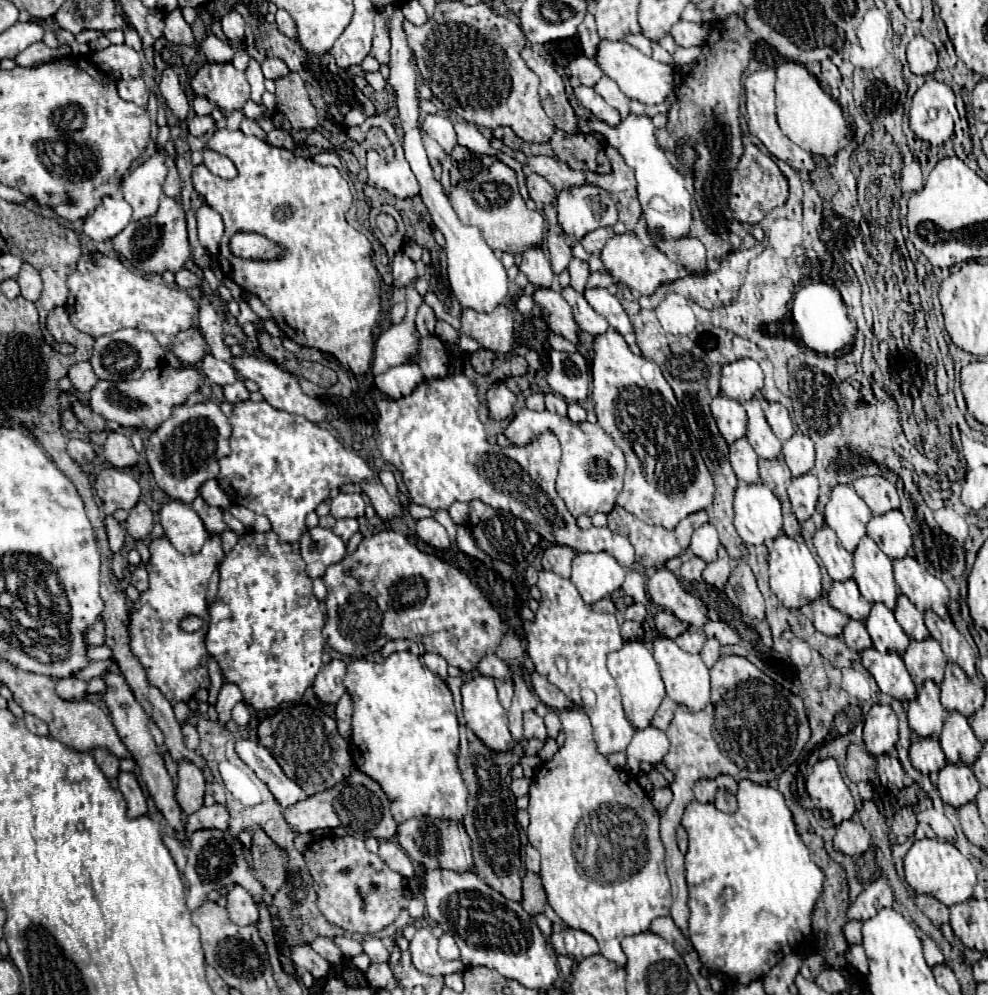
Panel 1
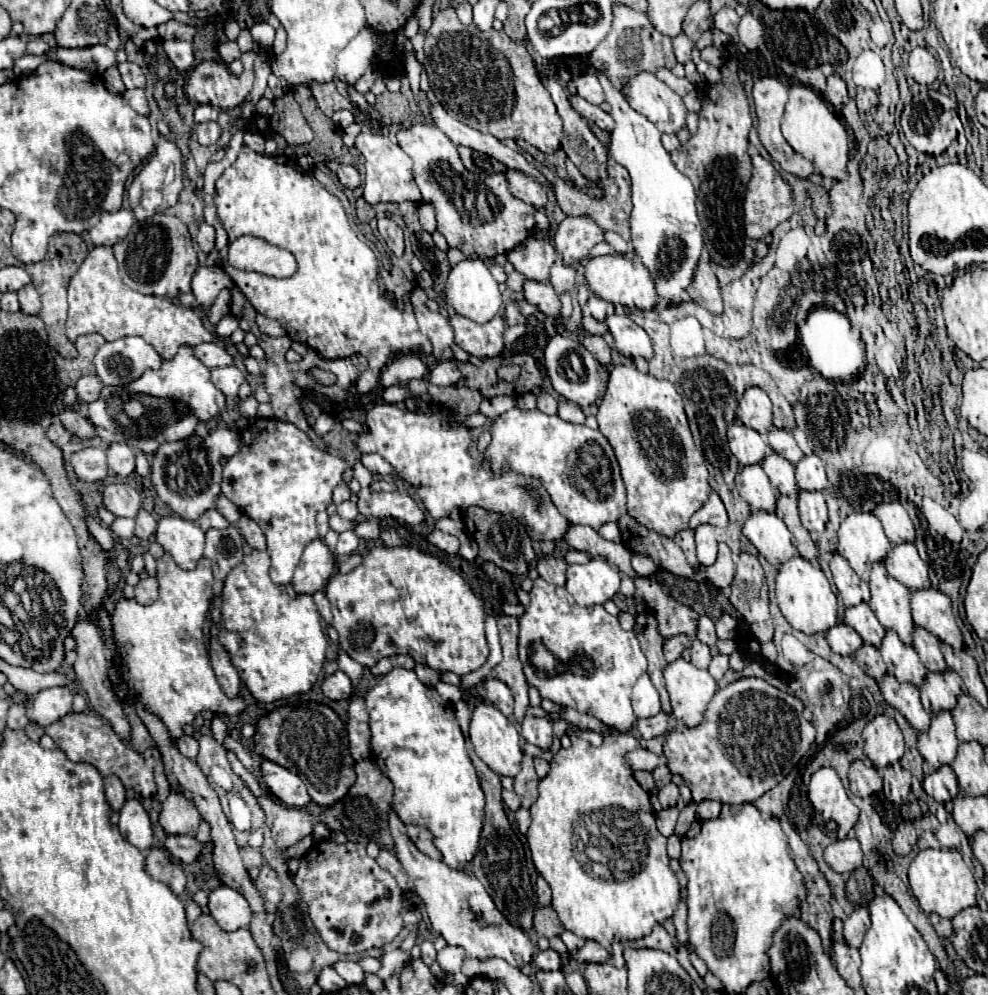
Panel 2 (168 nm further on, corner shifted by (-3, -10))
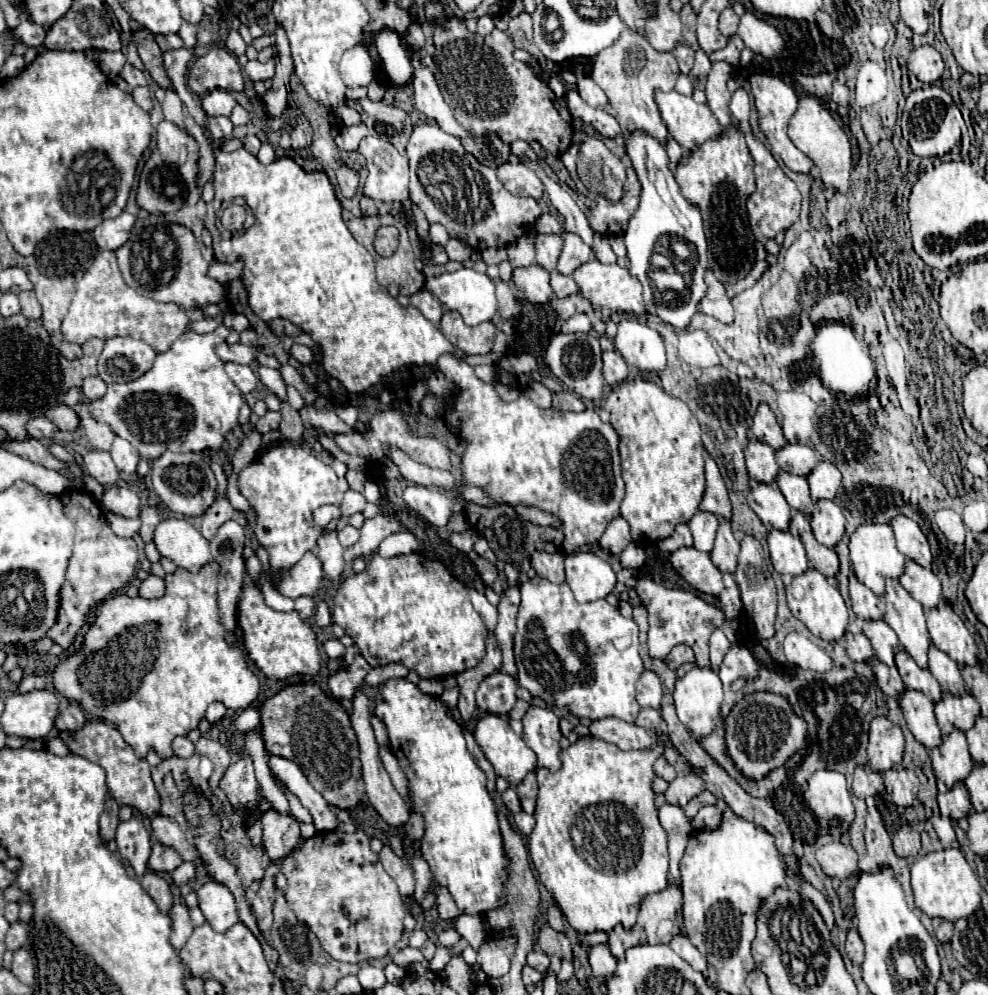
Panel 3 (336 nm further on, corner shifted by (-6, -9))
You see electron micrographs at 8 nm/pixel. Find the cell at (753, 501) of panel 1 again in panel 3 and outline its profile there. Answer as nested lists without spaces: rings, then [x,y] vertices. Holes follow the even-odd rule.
[[[772,529],[768,533],[768,547],[770,547],[772,565],[778,573],[800,575],[808,569],[804,545],[800,543],[800,539],[792,537],[788,531]]]

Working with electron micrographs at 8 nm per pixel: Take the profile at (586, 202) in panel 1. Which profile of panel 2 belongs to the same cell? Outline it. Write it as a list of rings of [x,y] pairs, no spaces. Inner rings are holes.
[[[567,216],[559,224],[553,242],[563,262],[575,268],[583,258],[589,256],[595,244],[603,242],[603,230],[587,216]]]

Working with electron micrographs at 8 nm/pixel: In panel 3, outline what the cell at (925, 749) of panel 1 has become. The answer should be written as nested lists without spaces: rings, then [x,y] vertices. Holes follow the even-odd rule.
[[[962,781],[954,783],[954,787],[950,787],[946,793],[938,793],[938,805],[940,805],[940,813],[954,821],[964,819],[972,811],[968,791]]]

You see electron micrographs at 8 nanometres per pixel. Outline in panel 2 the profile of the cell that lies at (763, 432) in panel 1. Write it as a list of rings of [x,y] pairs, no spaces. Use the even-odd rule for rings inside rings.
[[[771,452],[765,460],[763,460],[763,470],[769,476],[771,484],[783,494],[783,496],[797,496],[799,488],[795,482],[795,468],[793,464],[789,464],[783,456]]]

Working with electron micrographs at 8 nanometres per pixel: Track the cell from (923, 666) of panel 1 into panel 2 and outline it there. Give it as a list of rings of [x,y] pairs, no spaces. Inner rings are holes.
[[[947,670],[947,672],[929,672],[923,686],[921,696],[925,700],[925,708],[931,714],[937,714],[941,710],[953,710],[953,704],[957,704],[957,696],[965,692],[961,678]]]

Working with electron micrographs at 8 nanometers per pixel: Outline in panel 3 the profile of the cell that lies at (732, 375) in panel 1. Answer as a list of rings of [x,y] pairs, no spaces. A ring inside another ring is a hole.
[[[766,403],[758,405],[758,411],[754,415],[750,429],[752,429],[752,433],[758,441],[768,443],[772,449],[784,447],[784,443],[786,443],[786,439],[782,435],[782,427],[780,427],[780,423],[776,421],[776,415],[770,411],[770,407]]]

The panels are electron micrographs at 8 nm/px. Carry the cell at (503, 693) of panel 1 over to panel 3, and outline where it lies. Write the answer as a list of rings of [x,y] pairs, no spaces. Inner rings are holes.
[[[500,671],[492,673],[478,685],[476,705],[488,713],[508,715],[516,703],[516,689],[518,689],[516,679]]]

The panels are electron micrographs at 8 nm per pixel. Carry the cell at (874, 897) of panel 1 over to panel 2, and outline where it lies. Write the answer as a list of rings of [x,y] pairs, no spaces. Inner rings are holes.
[[[855,908],[855,912],[845,920],[845,928],[843,928],[845,944],[851,948],[859,948],[869,924],[871,924],[869,922],[869,910],[867,908]]]

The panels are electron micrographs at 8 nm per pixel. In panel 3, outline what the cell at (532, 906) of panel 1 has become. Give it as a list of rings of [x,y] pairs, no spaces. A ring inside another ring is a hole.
[[[544,923],[540,927],[538,933],[538,945],[542,947],[542,951],[546,955],[560,955],[564,959],[572,959],[572,949],[570,949],[570,941],[564,933],[554,931],[548,923]]]

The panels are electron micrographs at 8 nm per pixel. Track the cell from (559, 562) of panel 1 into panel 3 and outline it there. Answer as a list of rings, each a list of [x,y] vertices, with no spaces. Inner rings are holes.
[[[536,551],[536,553],[532,553],[530,561],[532,561],[534,571],[540,577],[548,579],[550,583],[564,583],[564,579],[566,579],[564,577],[564,557],[560,553],[550,555],[546,551],[540,551],[540,553]]]

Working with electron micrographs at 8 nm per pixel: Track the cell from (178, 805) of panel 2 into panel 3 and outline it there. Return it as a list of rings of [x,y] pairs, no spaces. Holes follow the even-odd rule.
[[[156,815],[152,819],[152,835],[156,837],[158,843],[164,843],[164,845],[170,845],[170,847],[176,847],[182,855],[184,861],[190,861],[190,859],[198,859],[198,851],[196,847],[186,839],[186,833],[184,829],[170,817],[166,815]]]

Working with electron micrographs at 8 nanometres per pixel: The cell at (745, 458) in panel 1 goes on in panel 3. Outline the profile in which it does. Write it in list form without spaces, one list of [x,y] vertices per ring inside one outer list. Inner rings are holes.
[[[752,481],[750,483],[750,493],[748,493],[748,505],[752,511],[762,519],[766,527],[772,529],[788,529],[788,519],[792,509],[788,507],[782,491],[776,487],[776,483],[760,483]]]

